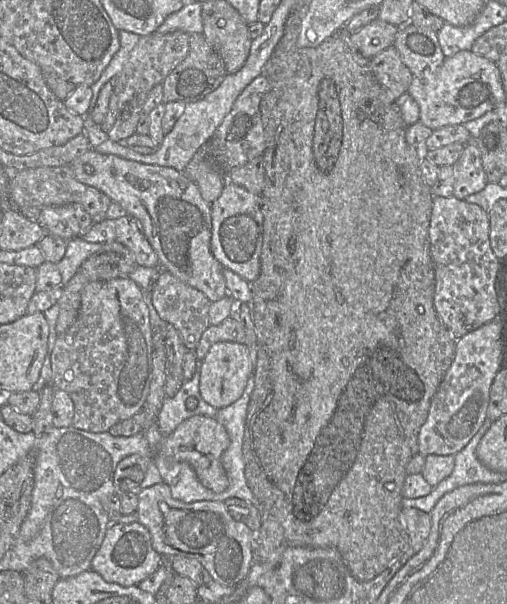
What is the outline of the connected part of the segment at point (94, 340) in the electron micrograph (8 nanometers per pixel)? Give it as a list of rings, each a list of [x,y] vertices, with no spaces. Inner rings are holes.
[[[129,277],[88,283],[82,291],[81,305],[76,320],[63,334],[58,336],[55,342],[54,349],[51,353],[51,367],[52,384],[56,389],[67,392],[73,401],[73,427],[92,433],[106,432],[113,425],[140,412],[149,394],[153,370],[152,326],[149,318],[149,310],[142,294],[142,288]]]

